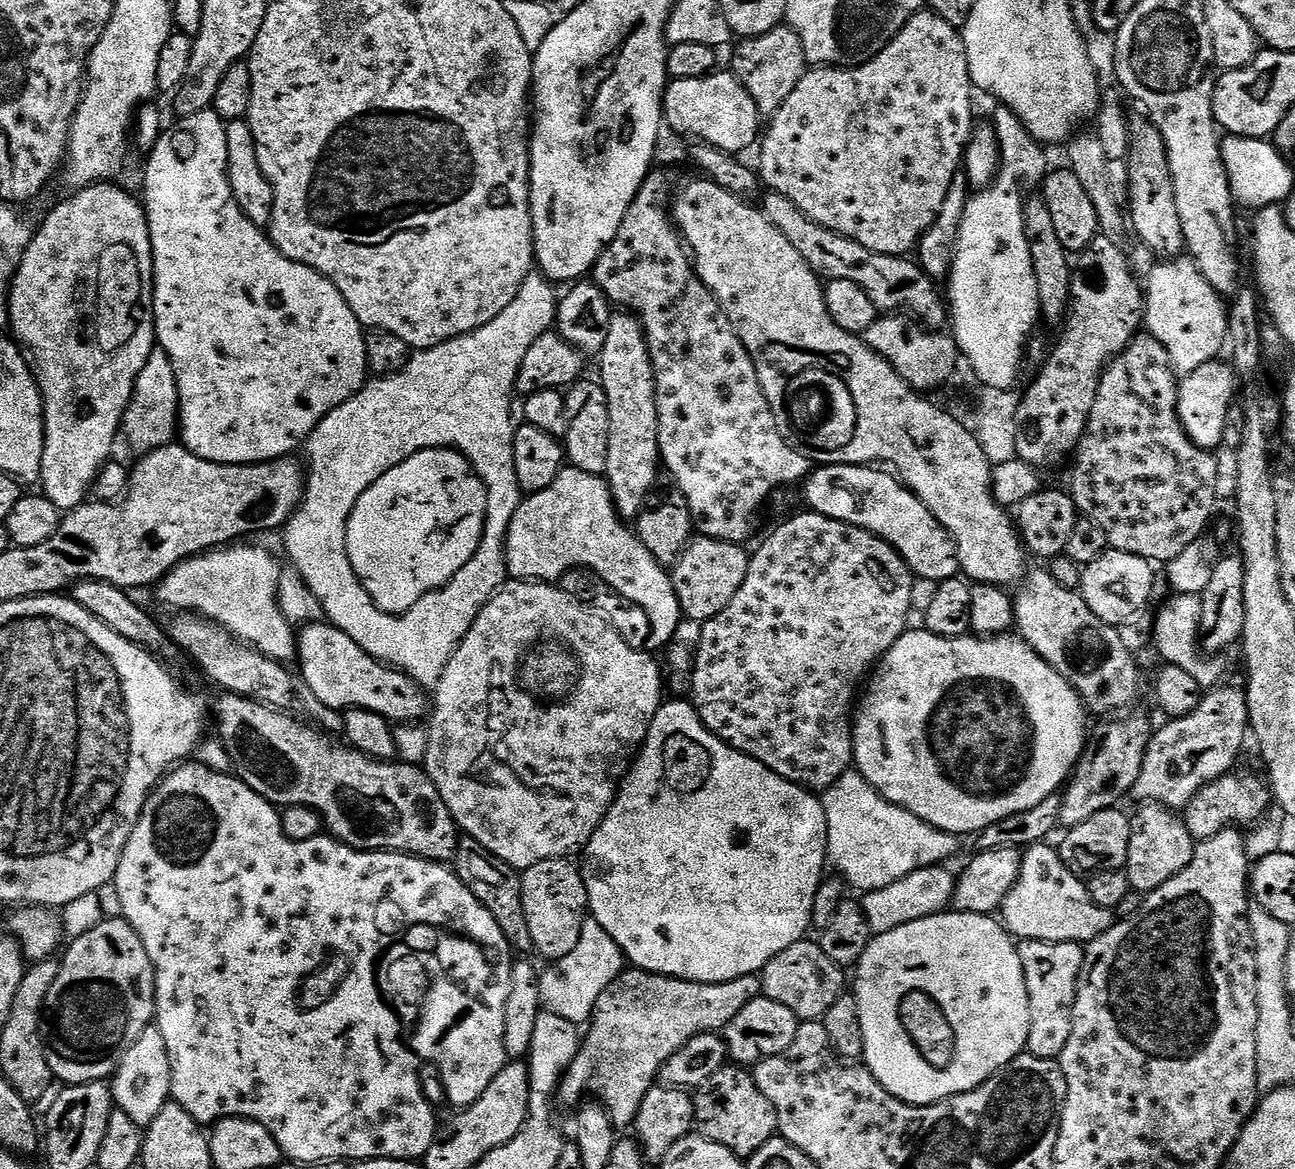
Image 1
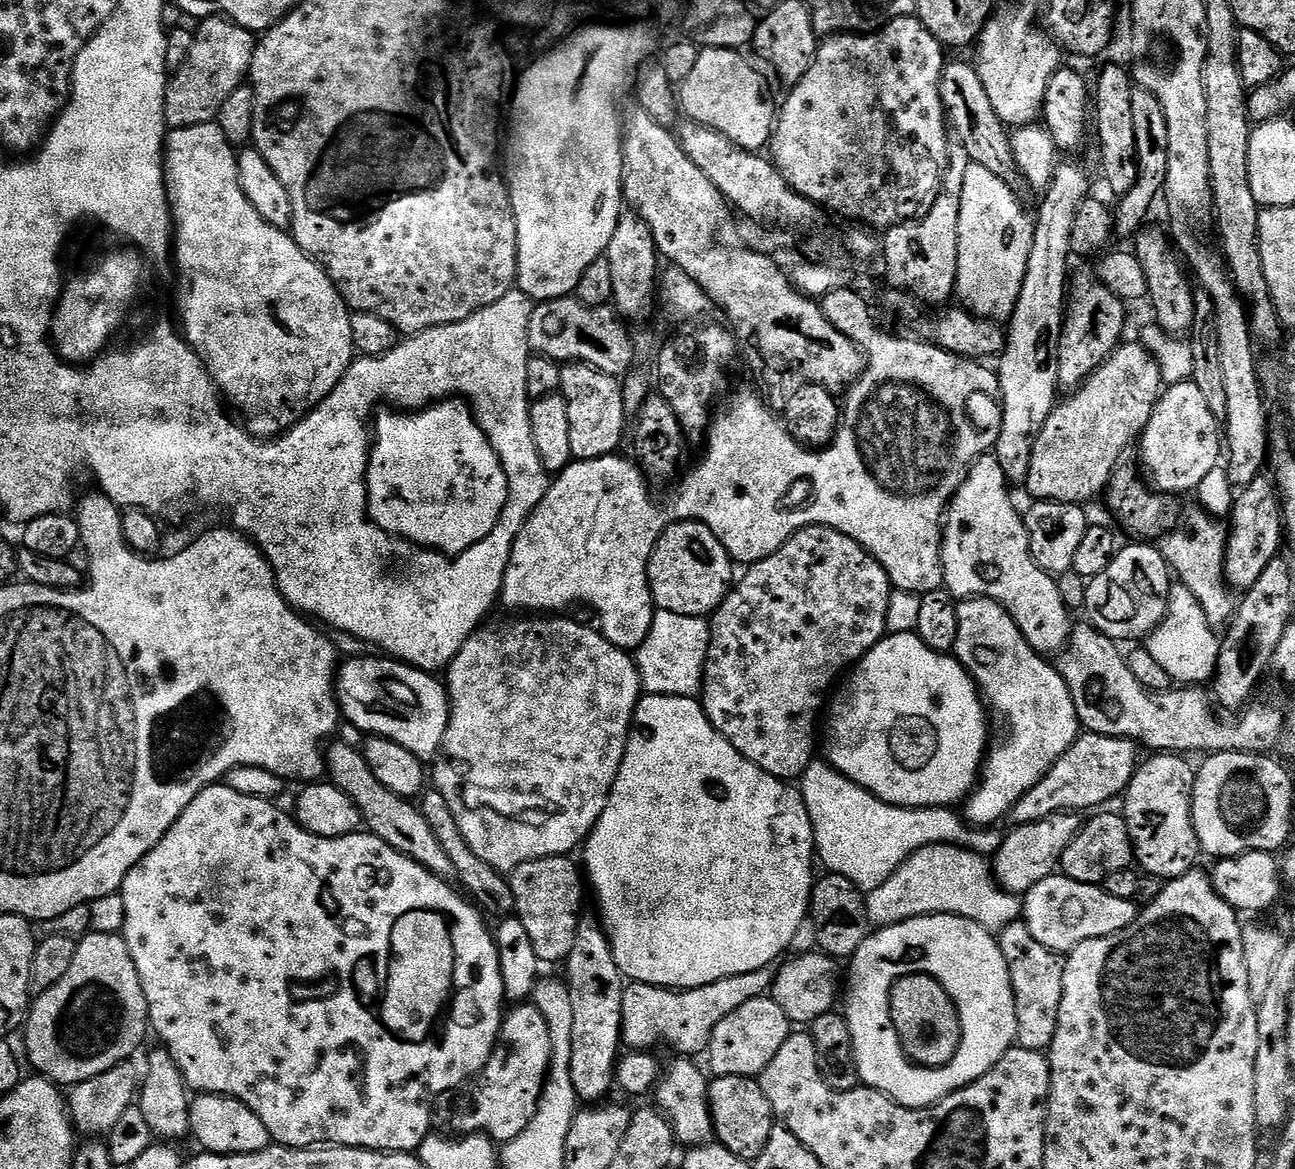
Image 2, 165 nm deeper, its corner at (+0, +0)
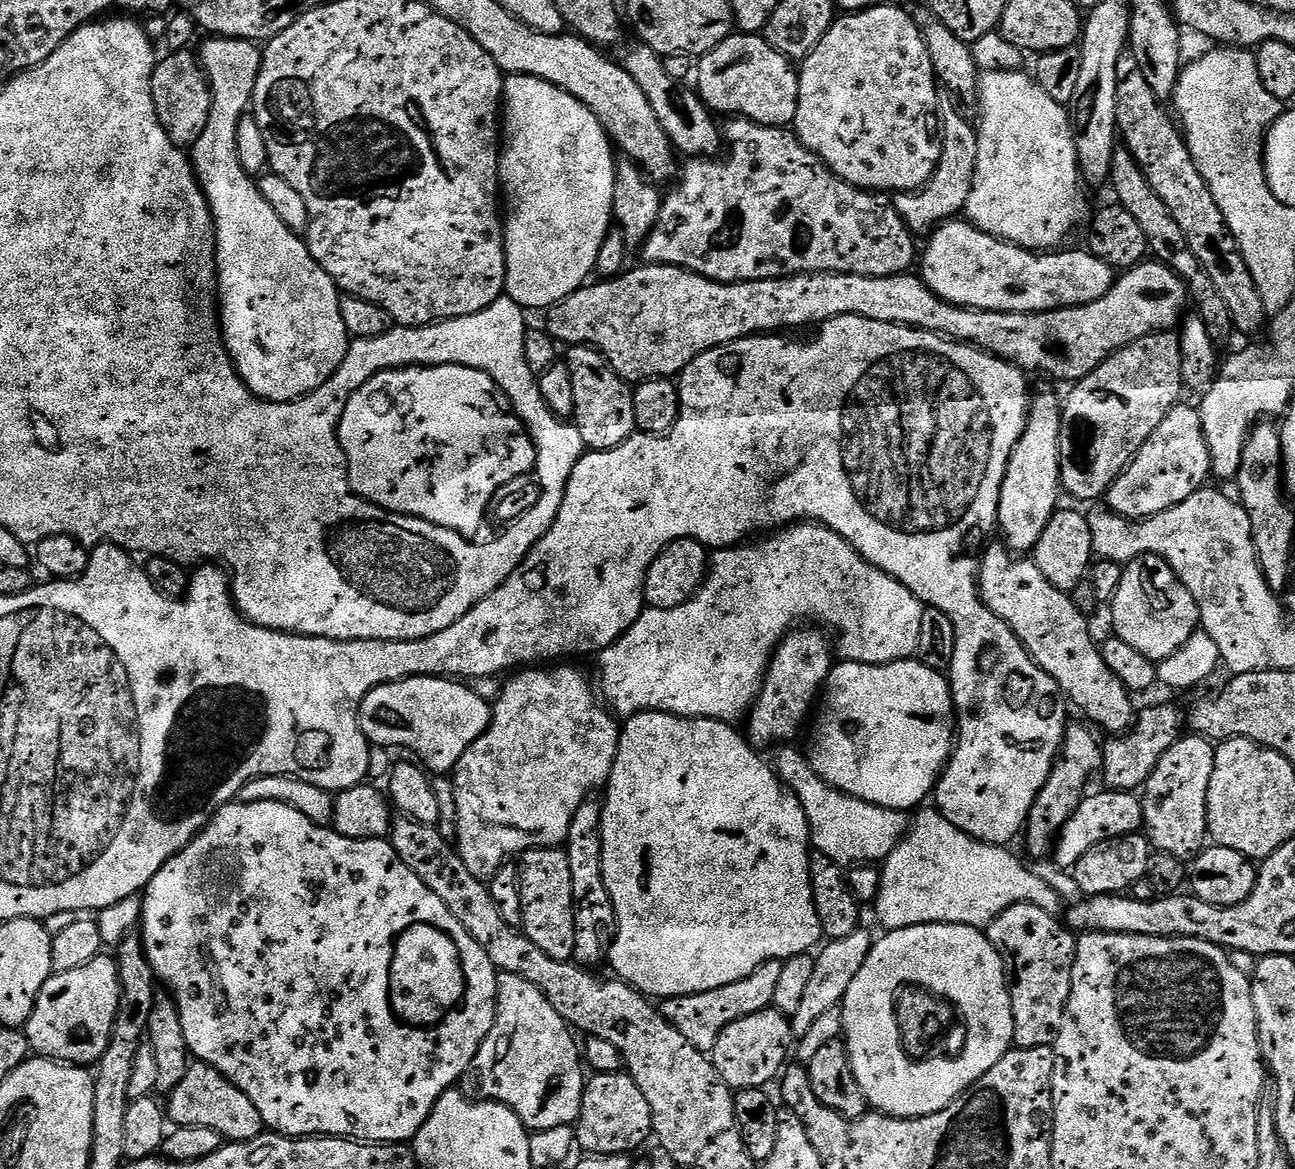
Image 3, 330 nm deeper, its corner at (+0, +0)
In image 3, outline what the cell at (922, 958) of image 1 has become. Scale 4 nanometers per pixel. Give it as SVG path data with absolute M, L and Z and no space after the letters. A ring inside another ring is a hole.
M922 924L912 925L909 928L898 929L896 931L885 931L884 937L877 939L873 943L872 948L868 952L865 961L862 962L861 969L854 974L853 981L850 982L849 988L845 992L842 1001L842 1036L848 1046L848 1057L852 1063L854 1070L854 1078L858 1078L858 1086L862 1086L862 1094L867 1098L869 1105L877 1113L886 1116L897 1116L903 1120L912 1120L915 1116L929 1116L938 1110L942 1110L946 1106L950 1106L950 1102L954 1102L954 1098L958 1098L964 1091L972 1085L975 1080L981 1080L990 1070L990 1066L994 1066L994 1062L998 1062L1014 1044L1014 1014L1012 1013L1012 1003L1010 1002L1010 994L1008 993L1009 979L1006 975L1004 960L1000 956L1000 952L988 940L987 935L979 928L973 928L970 925L962 924ZM905 986L919 986L927 989L931 993L935 993L939 997L952 1006L957 1013L964 1015L964 1024L968 1027L968 1037L964 1040L964 1049L961 1050L960 1056L956 1056L953 1060L947 1060L944 1056L933 1055L931 1058L913 1058L905 1052L900 1040L899 1024L896 1021L896 1013L894 1011L894 997Z

